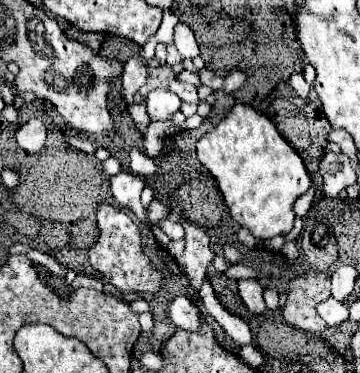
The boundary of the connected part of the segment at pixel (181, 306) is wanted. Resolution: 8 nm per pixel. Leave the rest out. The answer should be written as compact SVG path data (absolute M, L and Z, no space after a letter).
M174 297L174 301L168 305L168 313L178 329L194 333L202 327L200 311L188 301L188 297Z

